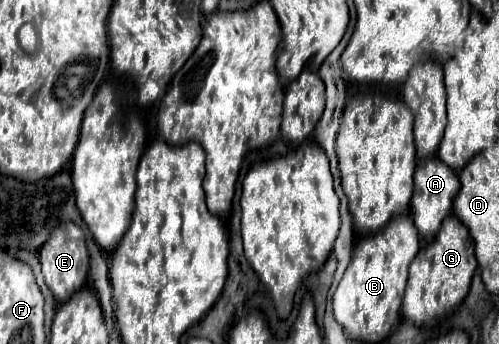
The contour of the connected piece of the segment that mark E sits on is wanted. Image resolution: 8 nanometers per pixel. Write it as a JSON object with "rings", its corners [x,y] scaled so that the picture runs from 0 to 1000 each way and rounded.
{"rings":[[[148,648],[120,654],[100,683],[100,701],[92,701],[92,712],[76,730],[76,747],[80,747],[88,817],[92,817],[96,840],[104,846],[112,881],[132,881],[152,846],[160,846],[172,828],[176,724],[172,724],[172,706],[168,706],[168,689],[164,689],[164,666],[156,654],[148,654]]]}

